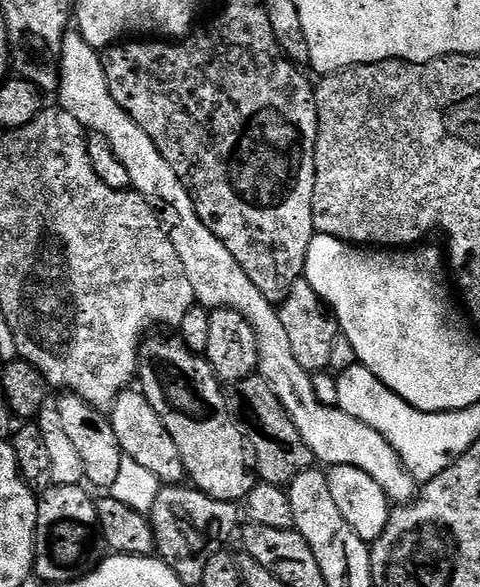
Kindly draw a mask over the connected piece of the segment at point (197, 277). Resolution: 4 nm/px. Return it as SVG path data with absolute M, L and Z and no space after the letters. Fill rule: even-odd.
M77 29L67 30L62 42L56 98L59 99L57 102L62 110L72 113L72 117L76 117L76 121L80 121L80 125L85 127L87 132L104 137L108 141L108 145L112 145L112 153L116 153L116 157L120 157L120 161L124 161L124 169L128 169L130 187L139 195L143 195L145 199L150 200L152 209L158 214L158 219L165 227L172 246L180 256L180 261L184 265L184 273L188 273L188 281L192 281L195 300L207 309L219 307L232 309L244 316L252 325L258 341L257 374L261 375L264 381L268 381L272 393L276 393L280 405L284 405L288 417L292 417L292 425L296 425L296 429L300 429L300 437L304 437L304 445L308 445L308 449L312 449L315 460L319 464L326 463L322 465L327 468L355 467L368 473L368 477L372 477L372 481L376 481L376 485L380 485L380 489L384 489L386 498L390 500L391 504L401 505L415 498L415 481L400 461L396 449L392 449L392 445L388 445L388 441L384 441L384 437L380 437L380 433L376 433L376 429L364 425L364 421L344 413L339 406L324 405L320 401L320 397L316 397L316 389L312 389L310 380L311 372L305 371L300 365L300 361L296 361L296 356L292 353L292 344L288 342L288 333L280 322L278 307L270 303L268 297L264 297L264 293L260 293L260 289L256 289L256 285L252 285L248 273L244 273L244 269L240 269L236 257L232 257L232 253L228 253L228 249L224 249L222 242L214 236L212 229L208 229L208 225L204 225L204 221L200 221L200 217L196 213L196 205L190 196L190 190L182 184L180 177L176 177L176 169L172 169L172 165L168 165L168 161L164 161L164 153L160 153L160 149L156 149L152 137L148 137L148 133L144 133L144 129L140 129L140 125L136 125L136 121L132 121L132 117L127 111L120 109L120 105L116 105L116 101L108 89L101 54L92 45L88 45L88 41L84 41L84 37Z

